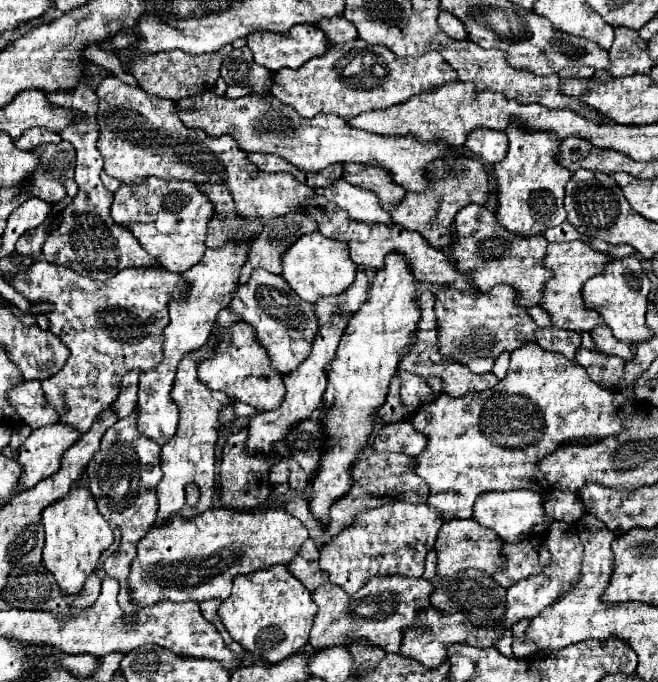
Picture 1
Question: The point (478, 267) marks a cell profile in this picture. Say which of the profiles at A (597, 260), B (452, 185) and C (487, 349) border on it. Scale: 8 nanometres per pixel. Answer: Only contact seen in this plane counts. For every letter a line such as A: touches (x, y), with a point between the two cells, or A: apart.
A: touches (548, 270)
B: touches (455, 216)
C: touches (508, 286)

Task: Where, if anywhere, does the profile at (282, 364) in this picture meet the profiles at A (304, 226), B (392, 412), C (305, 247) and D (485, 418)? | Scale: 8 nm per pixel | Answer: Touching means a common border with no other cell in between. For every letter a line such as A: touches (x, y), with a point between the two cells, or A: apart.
A: touches (263, 269)
B: apart
C: touches (295, 291)
D: apart

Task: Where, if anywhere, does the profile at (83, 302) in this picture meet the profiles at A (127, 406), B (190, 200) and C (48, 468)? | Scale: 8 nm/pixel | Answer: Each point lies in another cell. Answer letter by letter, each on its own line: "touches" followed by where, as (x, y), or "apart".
A: touches (121, 382)
B: touches (169, 270)
C: touches (70, 427)

